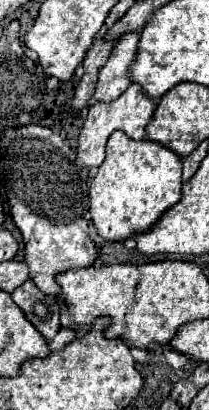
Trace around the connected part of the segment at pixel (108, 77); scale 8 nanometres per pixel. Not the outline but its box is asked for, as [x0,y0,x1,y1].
[88,33,140,107]

